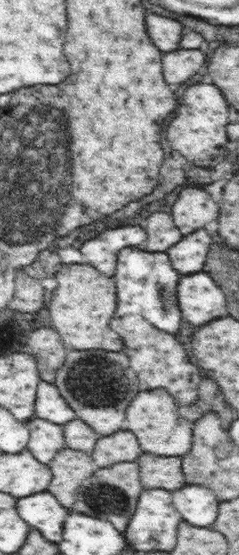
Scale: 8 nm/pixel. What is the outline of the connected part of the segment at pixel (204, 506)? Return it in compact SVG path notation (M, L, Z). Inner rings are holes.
M186 484L173 490L172 504L185 522L193 526L211 527L216 520L220 500L204 485Z

